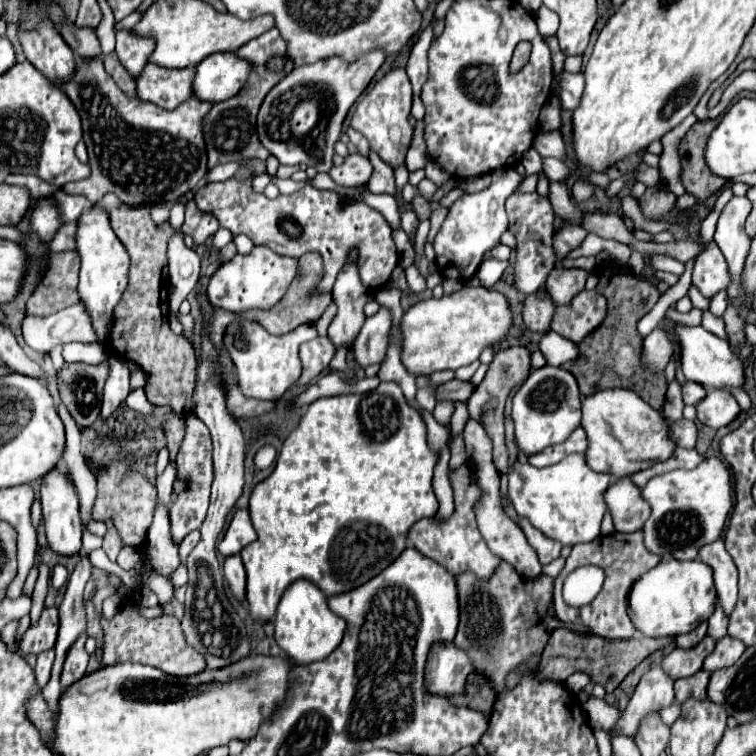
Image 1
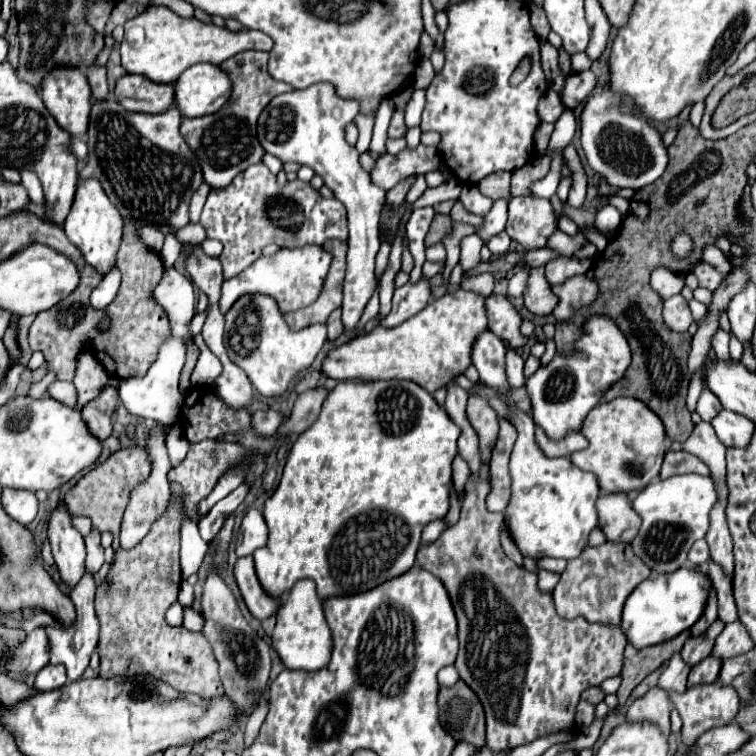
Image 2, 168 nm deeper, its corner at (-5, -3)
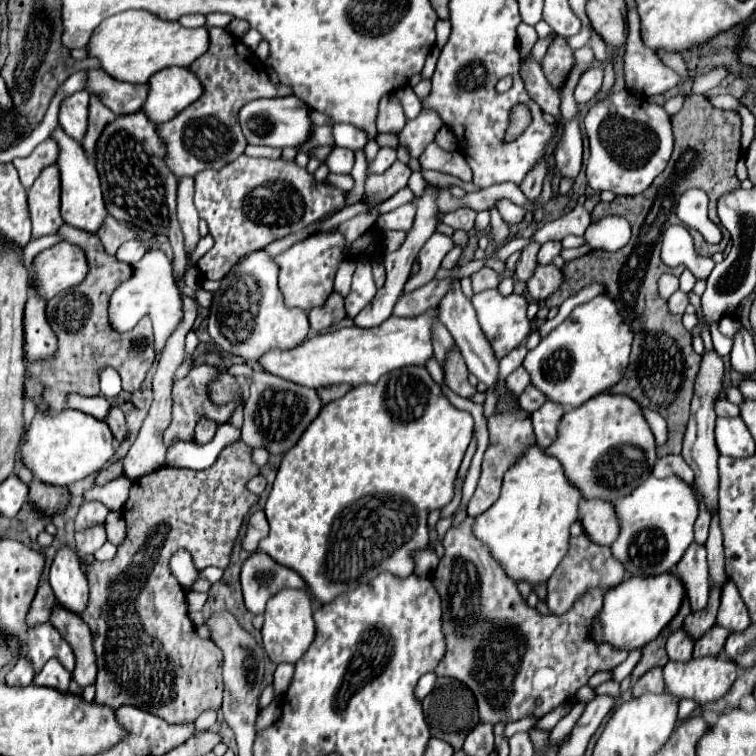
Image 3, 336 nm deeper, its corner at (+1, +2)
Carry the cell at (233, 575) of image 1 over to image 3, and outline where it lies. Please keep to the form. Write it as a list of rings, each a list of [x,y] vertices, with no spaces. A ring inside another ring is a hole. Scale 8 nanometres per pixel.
[[[253,553],[241,569],[243,597],[249,613],[259,615],[269,597],[281,589],[307,589],[307,583],[285,565],[273,561],[267,553]]]

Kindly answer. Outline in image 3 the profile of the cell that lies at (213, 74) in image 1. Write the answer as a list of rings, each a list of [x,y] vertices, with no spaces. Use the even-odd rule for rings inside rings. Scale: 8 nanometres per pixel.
[[[167,67],[155,73],[149,79],[149,93],[143,105],[143,113],[155,123],[161,125],[173,119],[181,109],[201,97],[203,87],[197,77],[185,67]]]

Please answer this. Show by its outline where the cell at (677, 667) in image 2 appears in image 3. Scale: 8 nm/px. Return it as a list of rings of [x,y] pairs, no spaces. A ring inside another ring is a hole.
[[[677,629],[669,639],[667,639],[667,653],[669,659],[673,661],[689,661],[693,655],[693,639],[689,637],[689,633],[685,633],[685,629]]]

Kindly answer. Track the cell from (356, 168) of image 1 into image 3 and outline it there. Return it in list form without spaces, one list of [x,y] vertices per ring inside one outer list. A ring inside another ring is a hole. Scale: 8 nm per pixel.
[[[423,109],[417,119],[407,121],[405,129],[399,135],[399,143],[409,149],[413,157],[419,157],[423,149],[435,139],[437,131],[443,127],[443,121],[433,113],[433,109]]]

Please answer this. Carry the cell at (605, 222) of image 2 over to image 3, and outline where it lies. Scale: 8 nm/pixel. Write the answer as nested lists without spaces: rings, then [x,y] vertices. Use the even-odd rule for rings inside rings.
[[[603,217],[599,223],[589,225],[585,231],[585,245],[591,251],[603,249],[603,251],[619,251],[629,243],[631,229],[629,223],[623,217]]]

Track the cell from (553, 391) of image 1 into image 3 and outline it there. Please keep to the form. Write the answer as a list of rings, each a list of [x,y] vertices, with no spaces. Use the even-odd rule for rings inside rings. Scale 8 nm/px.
[[[599,295],[589,303],[577,305],[559,327],[545,335],[541,343],[527,353],[523,367],[529,371],[531,383],[543,391],[547,399],[573,409],[621,381],[629,363],[631,343],[633,331],[619,309],[607,295]]]

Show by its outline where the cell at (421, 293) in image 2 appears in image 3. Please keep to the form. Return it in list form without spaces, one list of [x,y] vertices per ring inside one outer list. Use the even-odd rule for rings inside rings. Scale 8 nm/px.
[[[433,233],[433,237],[429,237],[429,241],[423,245],[421,253],[419,253],[419,259],[421,259],[421,269],[417,275],[409,277],[409,281],[405,283],[405,291],[411,291],[411,289],[417,289],[425,283],[429,283],[433,277],[435,277],[435,271],[439,269],[443,257],[455,247],[453,239],[443,235],[443,233]]]

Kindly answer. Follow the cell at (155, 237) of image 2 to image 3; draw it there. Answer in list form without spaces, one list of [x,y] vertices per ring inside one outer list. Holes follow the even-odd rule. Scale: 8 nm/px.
[[[111,215],[105,217],[105,229],[101,229],[101,233],[97,233],[101,237],[101,243],[105,247],[107,253],[115,255],[117,249],[125,243],[135,239],[135,231],[129,225],[123,225],[119,221],[115,221]]]

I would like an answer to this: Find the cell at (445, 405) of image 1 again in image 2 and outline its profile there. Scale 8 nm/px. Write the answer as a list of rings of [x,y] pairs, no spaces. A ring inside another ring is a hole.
[[[455,384],[447,390],[445,412],[449,418],[461,428],[459,436],[459,456],[469,464],[471,476],[463,490],[463,506],[461,518],[457,524],[447,528],[439,540],[421,544],[417,550],[417,564],[431,574],[435,574],[447,588],[457,622],[459,622],[459,654],[455,660],[455,668],[459,670],[461,680],[479,696],[485,714],[487,714],[487,748],[493,752],[511,750],[515,746],[529,744],[537,738],[567,732],[575,728],[575,710],[579,696],[585,688],[597,686],[605,678],[617,676],[623,664],[623,650],[627,646],[627,636],[619,626],[601,626],[589,624],[585,620],[565,620],[559,618],[553,594],[541,592],[537,586],[537,574],[517,566],[509,560],[499,544],[499,532],[503,514],[489,512],[485,506],[485,498],[489,494],[489,482],[479,478],[481,458],[479,458],[479,442],[477,434],[471,428],[465,406],[467,392]]]

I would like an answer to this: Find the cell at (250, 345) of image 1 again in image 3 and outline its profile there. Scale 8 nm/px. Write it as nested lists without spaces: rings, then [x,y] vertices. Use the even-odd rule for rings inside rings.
[[[255,251],[237,263],[221,287],[213,293],[213,303],[209,307],[209,335],[215,345],[227,353],[237,353],[247,361],[257,361],[263,353],[271,349],[291,349],[301,345],[309,333],[307,311],[289,309],[283,303],[283,295],[277,285],[279,267],[265,251]]]

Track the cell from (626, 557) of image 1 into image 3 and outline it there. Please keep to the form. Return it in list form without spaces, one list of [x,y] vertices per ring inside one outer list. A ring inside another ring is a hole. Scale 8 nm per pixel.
[[[579,535],[579,537],[571,537],[569,539],[569,551],[563,557],[561,565],[555,569],[553,577],[547,581],[547,605],[555,615],[563,615],[565,611],[571,609],[571,605],[575,603],[577,597],[581,597],[585,591],[593,589],[593,587],[603,587],[609,589],[613,585],[619,585],[625,577],[625,567],[611,555],[609,547],[601,547],[593,541],[589,541],[587,535]]]

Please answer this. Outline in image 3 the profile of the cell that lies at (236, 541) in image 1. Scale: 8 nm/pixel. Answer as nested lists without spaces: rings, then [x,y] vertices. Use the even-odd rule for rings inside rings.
[[[255,511],[249,519],[249,525],[247,525],[247,533],[243,537],[243,549],[255,553],[259,549],[259,541],[265,539],[269,535],[269,523],[265,519],[265,513],[263,511]]]

